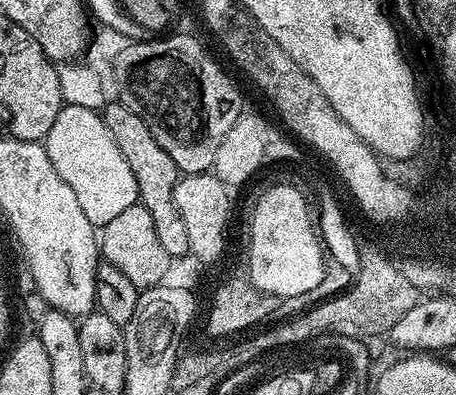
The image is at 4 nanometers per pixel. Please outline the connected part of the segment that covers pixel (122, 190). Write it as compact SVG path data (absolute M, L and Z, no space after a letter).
M64 105L57 120L53 120L53 128L49 128L45 145L53 168L57 168L57 176L73 188L81 203L81 212L85 212L97 228L109 224L109 220L125 212L125 208L138 203L137 180L133 180L133 172L129 172L129 164L125 164L121 148L113 144L113 136L109 136L100 111Z

